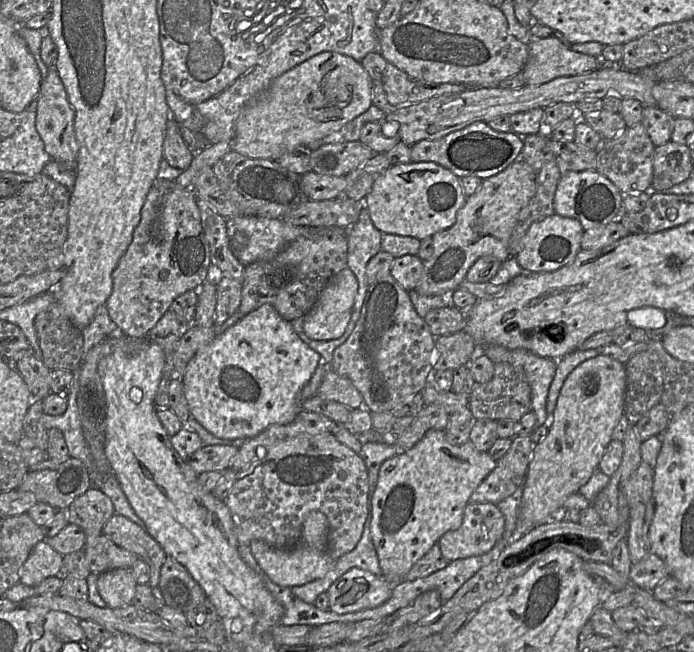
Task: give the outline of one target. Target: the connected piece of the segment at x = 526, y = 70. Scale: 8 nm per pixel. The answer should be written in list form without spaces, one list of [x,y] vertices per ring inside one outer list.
[[[554,36],[541,39],[529,38],[528,44],[529,55],[522,70],[526,85],[541,85],[558,77],[583,74],[605,65],[601,57],[573,51]]]

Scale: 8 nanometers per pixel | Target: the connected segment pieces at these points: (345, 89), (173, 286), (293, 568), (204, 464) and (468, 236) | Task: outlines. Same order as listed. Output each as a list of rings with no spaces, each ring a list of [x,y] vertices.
[[[321,52],[275,78],[266,90],[256,95],[250,102],[248,102],[244,106],[235,125],[234,137],[232,140],[232,149],[233,151],[249,158],[261,158],[273,161],[276,161],[284,154],[293,153],[297,149],[316,149],[322,145],[323,138],[327,137],[333,132],[340,130],[345,124],[352,121],[369,109],[369,107],[373,104],[372,88],[373,81],[360,62],[349,56],[337,52]]]
[[[175,180],[155,181],[141,209],[141,219],[133,232],[132,241],[124,255],[120,258],[116,268],[112,273],[113,290],[105,303],[105,307],[112,321],[117,325],[119,332],[133,338],[146,338],[150,330],[156,325],[161,317],[170,309],[172,302],[181,294],[196,290],[206,280],[208,269],[211,265],[209,245],[205,238],[204,230],[201,223],[200,210],[197,205],[197,196],[191,188],[183,188],[175,183]]]
[[[311,511],[304,519],[298,543],[288,549],[275,549],[260,540],[250,543],[250,550],[258,565],[270,580],[278,586],[292,588],[323,578],[335,564],[327,550],[329,525],[320,511]]]
[[[232,444],[204,446],[187,463],[197,475],[210,471],[223,472],[231,466],[238,449]]]
[[[519,157],[500,173],[483,180],[480,188],[473,195],[467,197],[463,207],[458,210],[454,225],[432,236],[434,251],[431,257],[423,262],[422,276],[414,290],[423,296],[436,296],[453,292],[466,279],[467,271],[479,258],[492,256],[502,263],[505,262],[510,257],[509,239],[519,214],[528,205],[535,193],[535,171]]]

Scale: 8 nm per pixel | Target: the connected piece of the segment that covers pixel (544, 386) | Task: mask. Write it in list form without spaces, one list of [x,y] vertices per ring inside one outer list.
[[[494,344],[485,346],[481,352],[494,363],[504,362],[522,369],[531,388],[531,411],[536,416],[536,427],[542,426],[547,417],[547,395],[555,375],[557,361],[525,349],[510,350]]]

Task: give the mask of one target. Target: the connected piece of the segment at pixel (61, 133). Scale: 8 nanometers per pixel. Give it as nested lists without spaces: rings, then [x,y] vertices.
[[[54,66],[48,68],[48,75],[42,82],[38,95],[36,129],[44,143],[45,151],[52,160],[76,168],[78,142],[74,130],[75,111],[69,102],[66,89]]]

